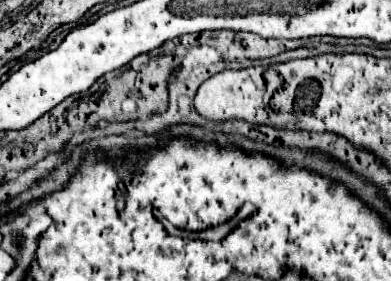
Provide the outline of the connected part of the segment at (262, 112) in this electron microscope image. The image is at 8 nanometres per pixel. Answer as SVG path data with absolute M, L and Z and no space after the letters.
M264 66L258 68L244 68L244 70L224 70L212 78L208 78L200 88L198 94L194 98L194 106L196 110L210 118L210 120L226 120L226 118L242 118L254 124L272 124L268 110L262 102L264 90L266 90L266 82L262 78L262 74L266 72Z

